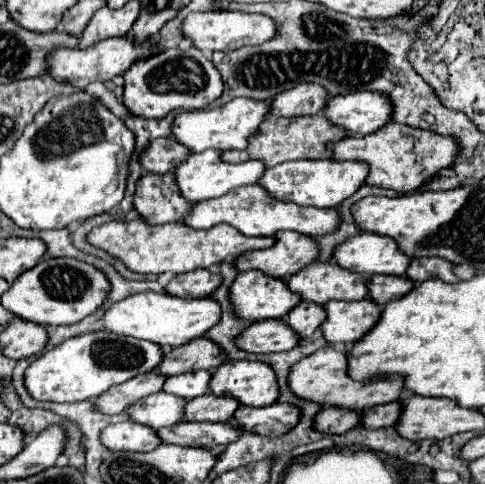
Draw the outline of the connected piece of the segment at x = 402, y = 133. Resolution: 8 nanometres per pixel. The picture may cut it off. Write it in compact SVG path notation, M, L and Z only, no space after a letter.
M390 121L376 133L336 141L332 145L332 151L334 159L338 161L366 161L370 165L370 175L366 177L368 185L394 189L398 193L412 193L432 181L438 171L452 167L452 161L456 161L456 153L460 153L460 145L456 145L454 137L440 137L440 133L412 129L410 125Z

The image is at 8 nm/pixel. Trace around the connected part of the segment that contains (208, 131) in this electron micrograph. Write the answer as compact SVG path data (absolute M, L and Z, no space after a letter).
M236 97L216 109L184 111L184 113L176 115L174 127L172 127L172 137L196 153L206 151L206 149L220 149L220 151L246 149L248 137L256 135L256 129L260 129L260 123L266 119L266 115L268 115L268 101Z

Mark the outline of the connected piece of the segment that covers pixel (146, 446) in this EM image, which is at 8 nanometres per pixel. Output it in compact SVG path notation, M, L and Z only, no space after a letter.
M124 421L110 425L100 435L102 443L114 451L152 451L162 445L156 431L148 425L140 425L136 421Z

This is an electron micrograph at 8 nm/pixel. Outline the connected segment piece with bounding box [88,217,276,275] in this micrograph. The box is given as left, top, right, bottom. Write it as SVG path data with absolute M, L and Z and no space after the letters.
M110 221L90 231L88 241L110 255L122 259L128 269L138 273L188 273L192 269L208 269L216 263L222 263L232 257L240 257L254 249L268 249L276 243L274 237L246 237L230 225L216 225L212 229L192 229L184 223L166 223L166 225L148 225L146 221Z

